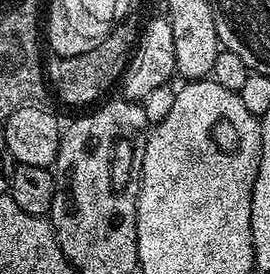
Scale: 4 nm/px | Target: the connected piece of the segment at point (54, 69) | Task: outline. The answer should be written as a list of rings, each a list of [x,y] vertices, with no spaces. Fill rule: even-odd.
[[[130,16],[118,22],[113,31],[105,34],[91,52],[70,58],[50,57],[50,62],[49,59],[47,62],[47,82],[52,93],[54,90],[69,106],[85,106],[81,108],[92,107],[98,100],[104,99],[108,95],[105,93],[120,83],[125,65],[129,63],[129,57],[137,46],[139,22],[136,22],[135,18]]]

